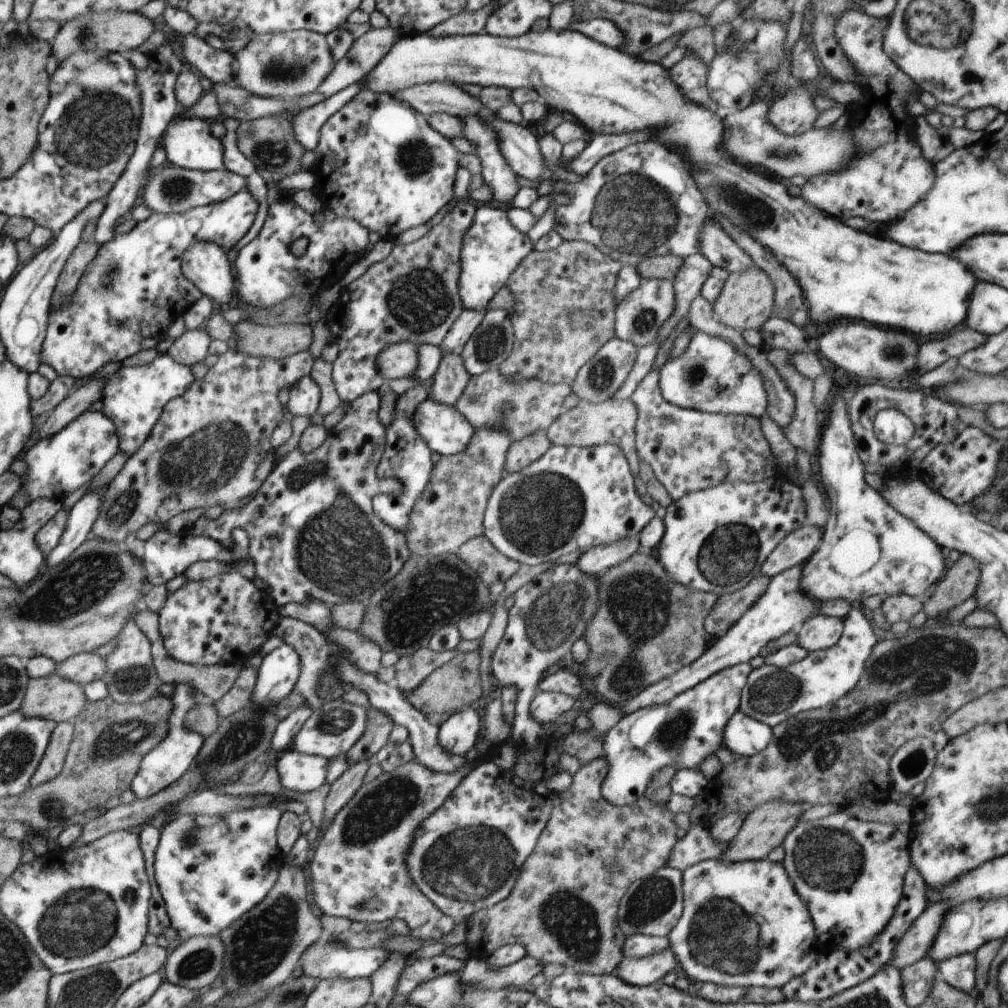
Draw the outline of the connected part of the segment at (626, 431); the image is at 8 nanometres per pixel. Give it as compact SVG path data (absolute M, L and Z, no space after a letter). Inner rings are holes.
M631 398L628 400L610 399L600 404L590 405L580 402L570 410L563 411L547 428L548 438L552 445L590 447L603 444L614 444L626 453L628 464L635 477L639 477L639 455L635 446L635 424L637 408Z

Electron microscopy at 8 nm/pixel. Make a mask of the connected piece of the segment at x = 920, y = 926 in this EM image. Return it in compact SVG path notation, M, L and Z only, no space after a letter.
M938 902L927 906L927 909L914 920L912 928L904 932L904 936L894 948L892 960L888 960L887 965L902 970L918 962L922 957L926 957L936 940L941 920L944 920L944 914L950 908L953 908L950 902L942 902L942 904Z

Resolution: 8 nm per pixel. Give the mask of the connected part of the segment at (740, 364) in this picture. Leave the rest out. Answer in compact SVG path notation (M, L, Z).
M695 331L681 356L667 360L662 366L659 389L666 402L678 408L693 408L702 412L760 418L768 406L762 376L752 368L752 362L746 360L746 356L730 342L700 331Z

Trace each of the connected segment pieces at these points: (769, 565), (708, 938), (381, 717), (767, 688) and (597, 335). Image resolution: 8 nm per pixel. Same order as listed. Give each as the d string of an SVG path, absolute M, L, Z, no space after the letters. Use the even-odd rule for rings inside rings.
M807 522L786 536L768 556L760 574L773 577L806 562L816 552L824 536L824 527L814 526Z
M708 859L687 868L682 871L682 888L683 888L683 911L680 915L680 920L678 924L670 931L667 936L670 941L670 946L672 952L678 960L679 972L683 974L688 979L692 981L698 980L698 982L712 982L712 984L718 984L718 986L746 986L746 987L762 987L764 988L782 988L788 980L792 980L794 976L802 976L805 974L806 970L816 962L818 958L816 946L821 945L818 937L816 936L816 929L814 928L814 923L812 922L812 917L810 916L806 904L798 896L794 884L786 870L784 870L784 865L778 862L772 862L770 859L758 859L758 860L746 860L738 862L726 862L726 860L721 859Z
M372 706L366 707L366 728L365 732L356 740L354 746L347 752L350 765L360 760L374 759L376 752L388 743L390 733L396 724L382 712L378 712Z
M851 607L843 619L842 636L834 646L809 652L800 662L784 668L765 664L752 669L742 688L739 710L774 727L800 712L834 704L856 688L865 672L864 664L878 642L872 627L862 610Z
M563 240L558 248L534 250L508 276L506 287L516 300L510 311L514 331L513 350L500 364L508 382L538 378L548 384L572 384L587 360L615 337L614 292L621 261L605 255L586 241Z

